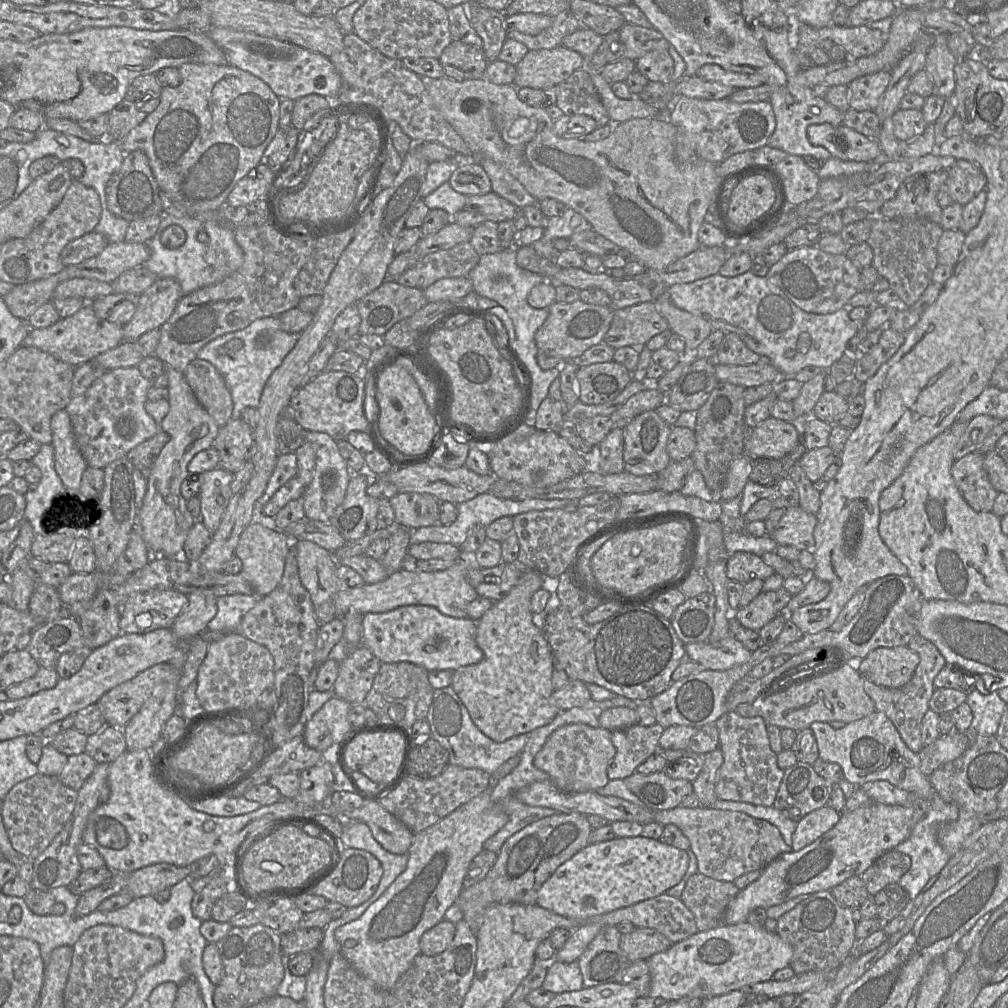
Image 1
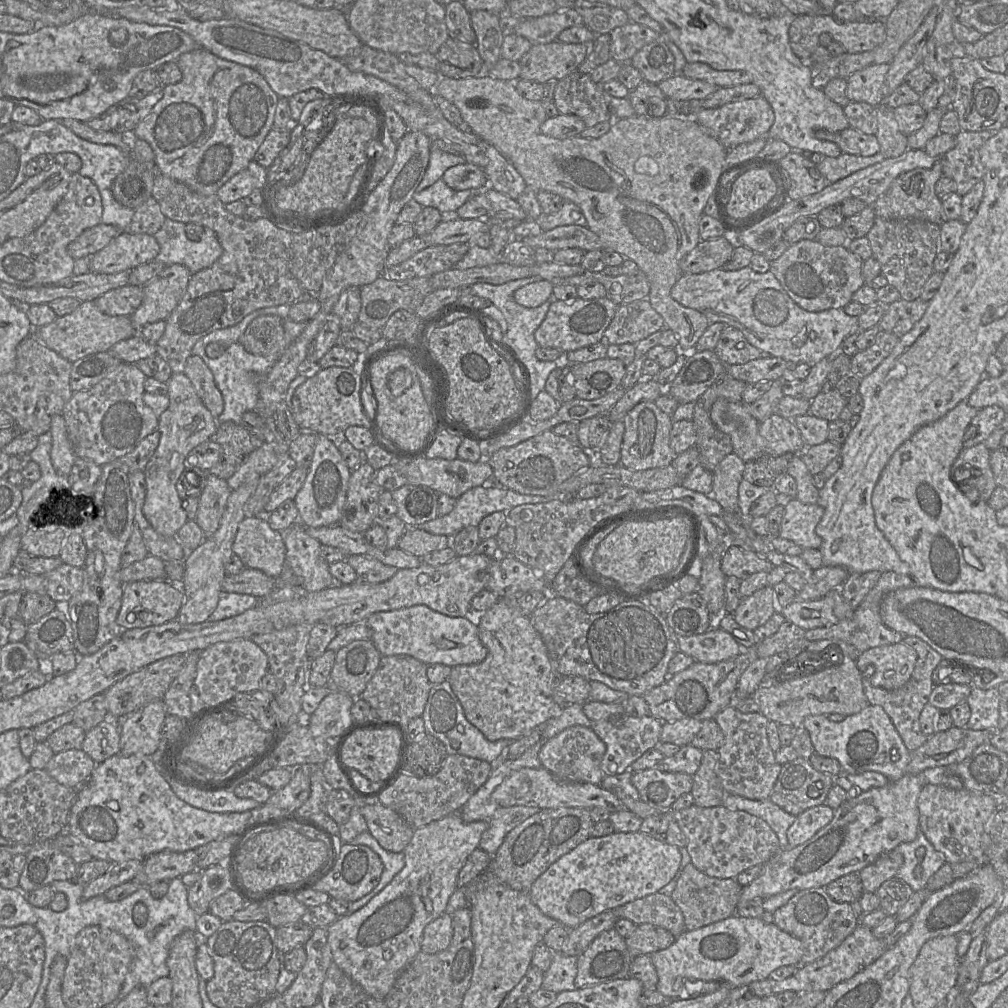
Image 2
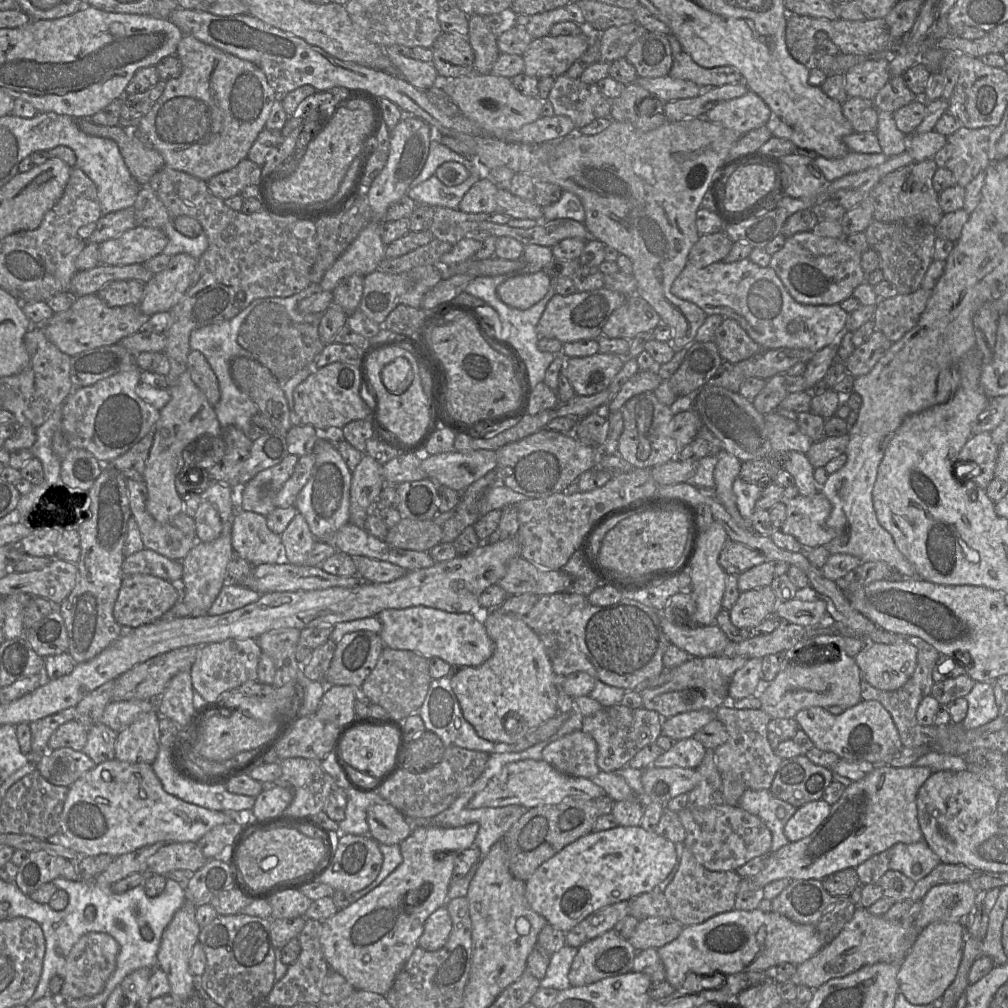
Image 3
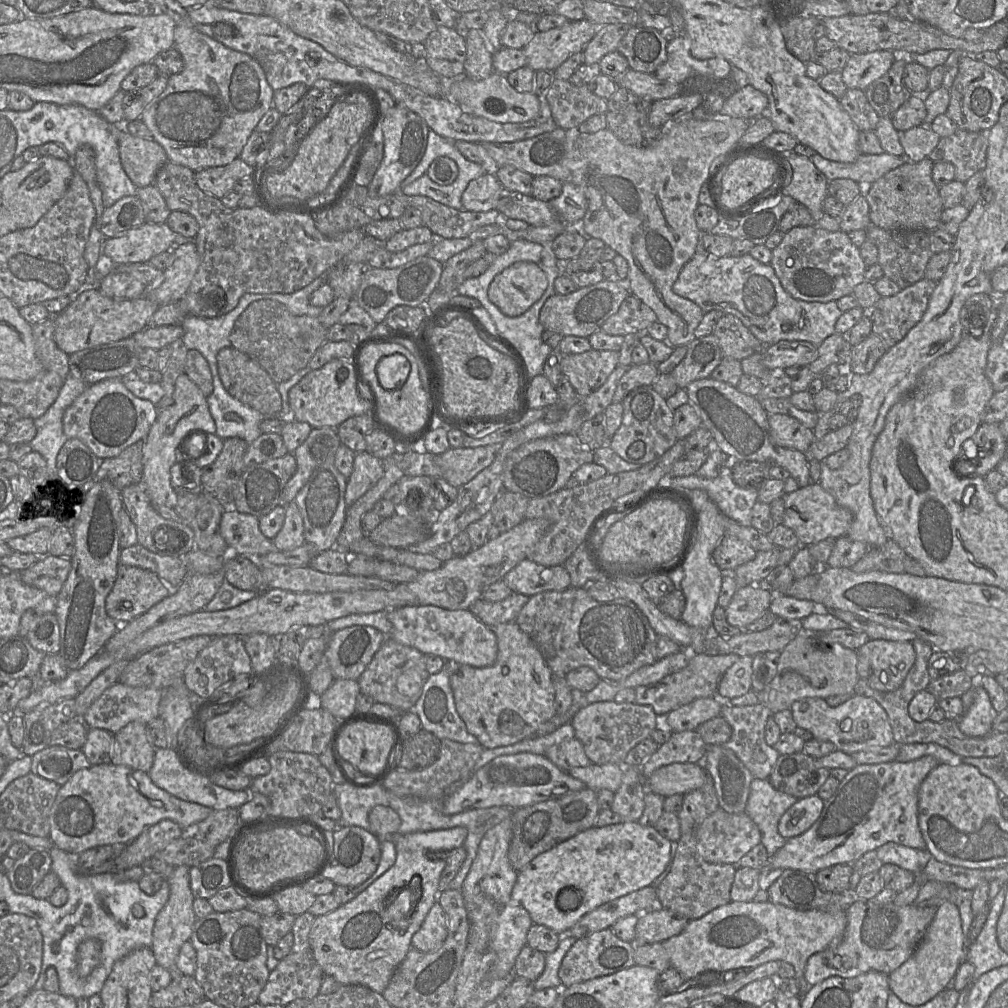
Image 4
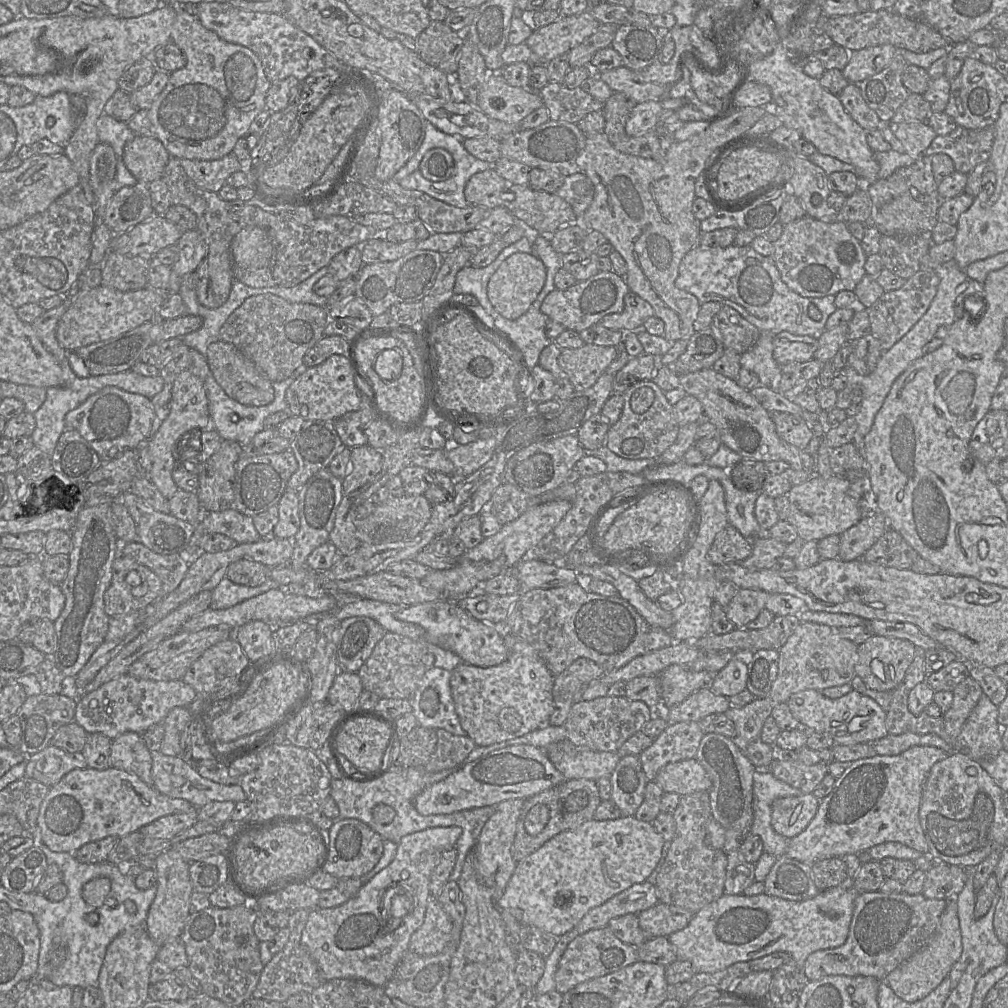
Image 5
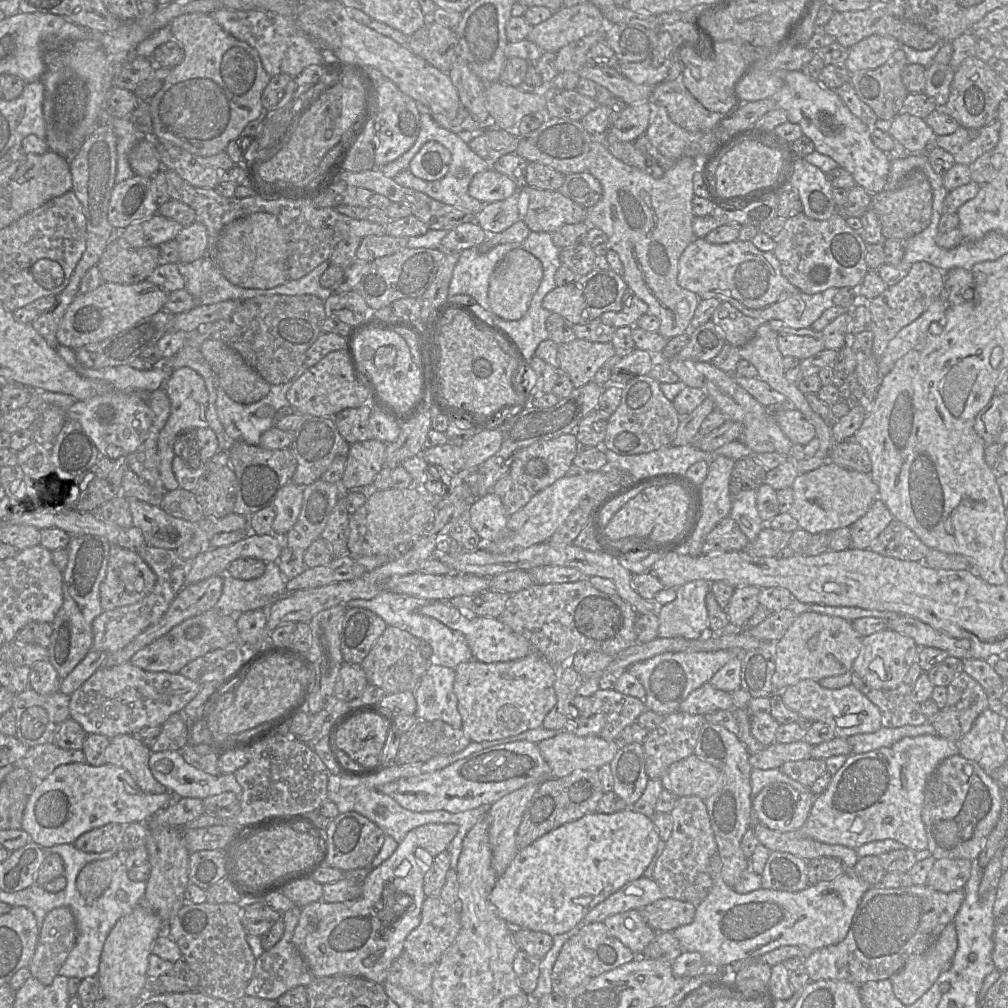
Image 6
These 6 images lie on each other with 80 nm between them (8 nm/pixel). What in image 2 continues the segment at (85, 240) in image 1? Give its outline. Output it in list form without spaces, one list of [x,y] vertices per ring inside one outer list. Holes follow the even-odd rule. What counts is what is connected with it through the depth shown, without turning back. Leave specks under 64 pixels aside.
[[[99,223],[85,230],[78,238],[72,241],[67,248],[68,254],[74,260],[92,256],[120,233],[121,231],[113,225]]]

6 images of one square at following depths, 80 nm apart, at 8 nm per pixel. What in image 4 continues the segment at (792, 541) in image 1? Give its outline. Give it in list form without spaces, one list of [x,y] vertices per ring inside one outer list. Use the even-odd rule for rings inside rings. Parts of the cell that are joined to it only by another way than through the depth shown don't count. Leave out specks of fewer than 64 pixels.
[[[811,482],[794,492],[783,496],[785,515],[783,524],[790,528],[798,537],[801,546],[809,546],[826,539],[835,539],[847,535],[853,514],[850,510],[840,506],[835,498],[827,492],[819,482]]]

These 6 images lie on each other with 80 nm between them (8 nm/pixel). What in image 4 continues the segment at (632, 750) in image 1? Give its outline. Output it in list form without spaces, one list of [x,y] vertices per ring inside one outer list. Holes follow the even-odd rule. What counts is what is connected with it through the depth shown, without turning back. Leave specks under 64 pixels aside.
[[[601,701],[590,703],[580,708],[571,719],[575,735],[584,747],[590,761],[597,765],[608,763],[623,764],[629,751],[644,739],[651,737],[651,733],[661,723],[651,706],[637,703],[618,703]]]

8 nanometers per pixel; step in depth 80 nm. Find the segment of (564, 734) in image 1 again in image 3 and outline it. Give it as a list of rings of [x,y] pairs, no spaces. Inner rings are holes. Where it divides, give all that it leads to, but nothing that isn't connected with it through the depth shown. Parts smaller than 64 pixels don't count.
[[[582,730],[574,731],[546,745],[542,760],[558,772],[592,779],[601,770],[597,765],[597,743]]]

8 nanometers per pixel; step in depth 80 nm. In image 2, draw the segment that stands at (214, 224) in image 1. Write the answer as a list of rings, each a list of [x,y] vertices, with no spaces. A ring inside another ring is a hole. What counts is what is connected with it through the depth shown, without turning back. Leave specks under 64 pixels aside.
[[[168,218],[153,236],[160,246],[154,260],[166,266],[181,264],[191,274],[210,267],[223,252],[213,230],[204,228],[201,239],[192,241],[186,236],[185,223]]]

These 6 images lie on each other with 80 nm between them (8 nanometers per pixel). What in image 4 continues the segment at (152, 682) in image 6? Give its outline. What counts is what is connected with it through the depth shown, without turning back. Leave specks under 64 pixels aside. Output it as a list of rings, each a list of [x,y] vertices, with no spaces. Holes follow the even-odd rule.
[[[117,682],[103,692],[81,719],[89,729],[104,729],[112,734],[117,733],[131,722],[139,721],[147,725],[159,717],[163,691],[154,688],[130,687]]]

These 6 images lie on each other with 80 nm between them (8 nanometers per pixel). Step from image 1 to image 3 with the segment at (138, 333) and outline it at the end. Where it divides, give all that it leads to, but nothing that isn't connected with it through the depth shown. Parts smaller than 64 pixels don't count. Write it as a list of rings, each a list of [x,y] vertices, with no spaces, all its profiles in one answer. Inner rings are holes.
[[[186,253],[171,257],[167,267],[145,283],[140,311],[148,317],[169,312],[184,297],[196,264],[197,259]]]

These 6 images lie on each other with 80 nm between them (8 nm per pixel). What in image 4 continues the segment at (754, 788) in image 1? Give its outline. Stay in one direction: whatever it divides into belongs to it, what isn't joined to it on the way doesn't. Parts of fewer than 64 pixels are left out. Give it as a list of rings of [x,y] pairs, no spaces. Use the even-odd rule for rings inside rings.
[[[723,702],[721,716],[723,716],[732,728],[732,735],[724,745],[732,750],[741,762],[749,769],[754,778],[769,779],[775,763],[780,754],[767,744],[765,740],[765,727],[772,712],[761,702],[749,706],[733,706]]]

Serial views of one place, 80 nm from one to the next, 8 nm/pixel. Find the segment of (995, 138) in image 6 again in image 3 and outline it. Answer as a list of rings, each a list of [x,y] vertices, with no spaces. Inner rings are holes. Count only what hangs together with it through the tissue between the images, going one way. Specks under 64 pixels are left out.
[[[960,127],[932,158],[938,167],[949,169],[956,185],[965,188],[988,164],[988,145],[993,128]]]

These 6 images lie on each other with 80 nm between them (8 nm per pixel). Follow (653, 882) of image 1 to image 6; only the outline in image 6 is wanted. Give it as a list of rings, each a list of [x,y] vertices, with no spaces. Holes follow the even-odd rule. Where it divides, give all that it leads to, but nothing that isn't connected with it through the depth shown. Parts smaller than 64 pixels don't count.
[[[631,808],[612,814],[587,814],[561,825],[518,850],[507,870],[497,878],[489,901],[499,916],[515,929],[545,932],[552,937],[563,934],[582,923],[586,914],[597,904],[626,883],[643,876],[657,851],[659,841],[653,819]]]

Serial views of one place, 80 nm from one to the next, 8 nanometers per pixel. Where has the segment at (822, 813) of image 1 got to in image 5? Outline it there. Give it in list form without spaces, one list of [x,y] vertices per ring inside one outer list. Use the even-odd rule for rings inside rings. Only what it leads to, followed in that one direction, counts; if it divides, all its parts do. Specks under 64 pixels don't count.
[[[813,793],[777,798],[772,805],[771,824],[780,835],[791,839],[803,832],[818,811],[820,799]]]

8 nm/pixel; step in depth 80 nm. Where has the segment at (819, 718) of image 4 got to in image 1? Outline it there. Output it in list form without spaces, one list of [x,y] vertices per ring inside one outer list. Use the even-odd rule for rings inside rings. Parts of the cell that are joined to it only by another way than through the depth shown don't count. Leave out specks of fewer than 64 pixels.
[[[876,710],[864,718],[846,723],[844,727],[838,729],[832,727],[828,722],[820,721],[813,722],[809,728],[813,731],[817,742],[819,758],[839,764],[845,778],[857,787],[870,781],[886,780],[894,786],[910,792],[919,801],[930,801],[938,794],[929,777],[921,772],[918,753],[907,747],[892,721],[883,712]]]

